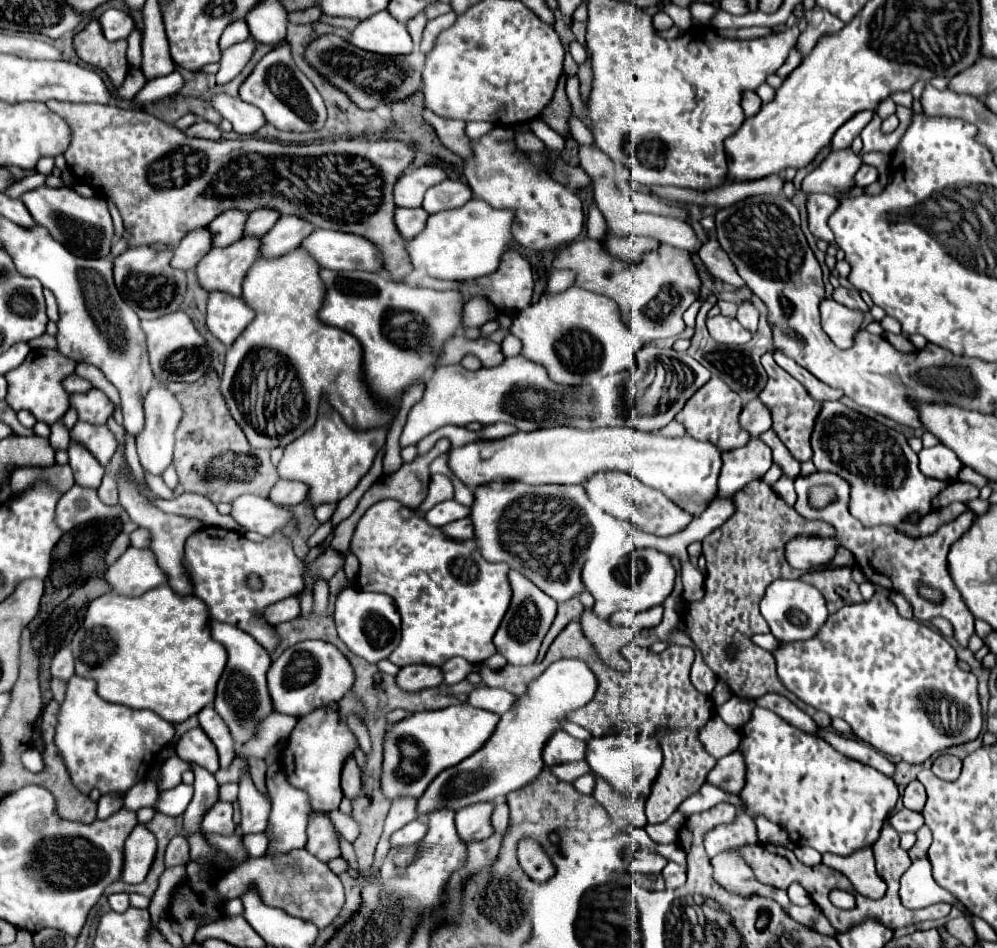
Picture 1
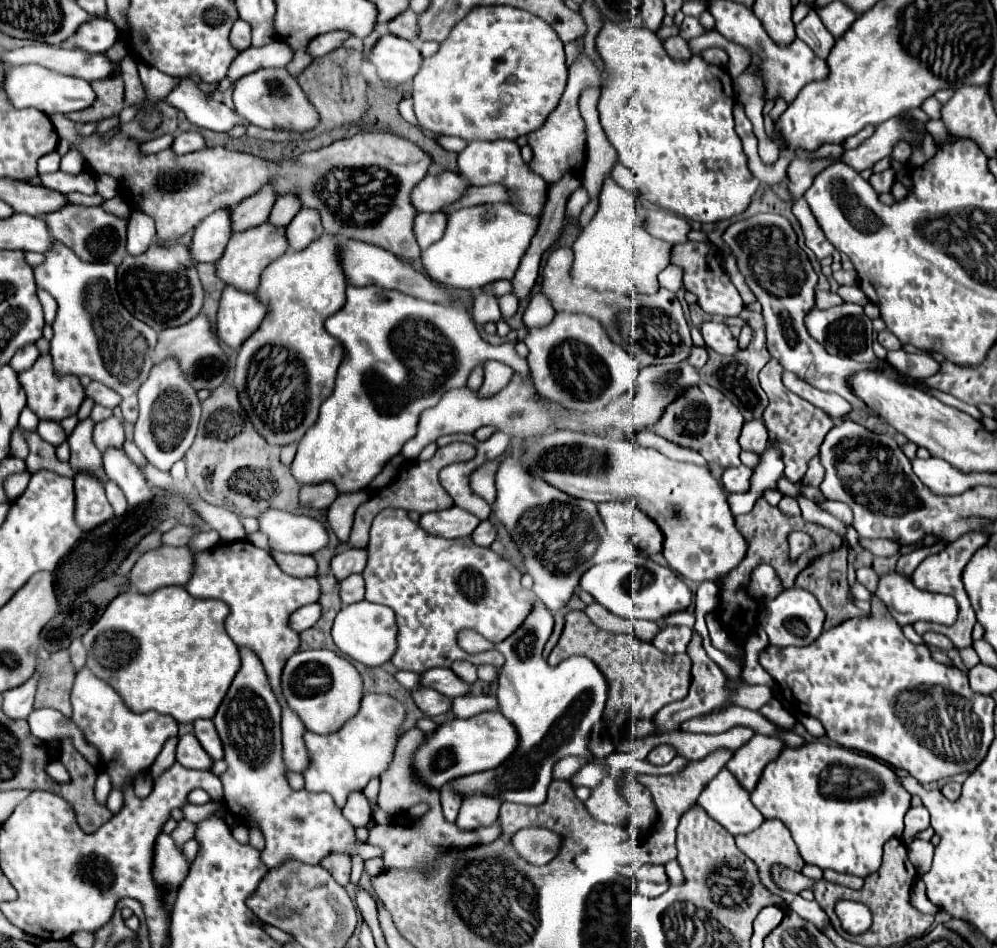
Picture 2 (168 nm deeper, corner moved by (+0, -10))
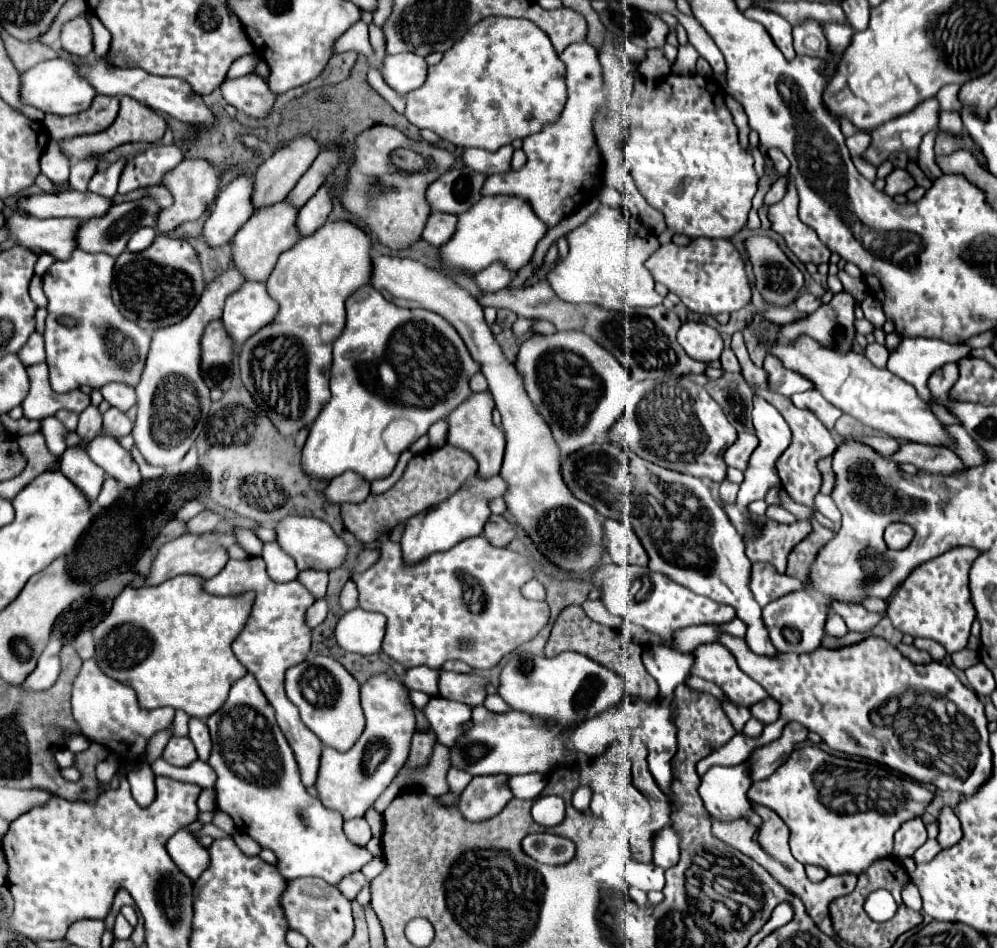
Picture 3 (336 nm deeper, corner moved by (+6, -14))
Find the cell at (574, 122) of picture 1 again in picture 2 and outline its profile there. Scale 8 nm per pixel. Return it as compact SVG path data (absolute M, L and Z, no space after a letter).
M610 177L602 185L600 209L574 241L572 279L580 285L622 295L652 295L658 289L658 273L670 263L672 245L652 237L636 217L636 205Z

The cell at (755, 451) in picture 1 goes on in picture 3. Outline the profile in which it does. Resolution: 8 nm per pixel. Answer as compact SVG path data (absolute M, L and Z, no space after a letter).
M724 479L722 485L720 485L720 499L726 501L726 503L732 503L734 497L736 497L736 491L738 491L738 483L732 483L732 481Z

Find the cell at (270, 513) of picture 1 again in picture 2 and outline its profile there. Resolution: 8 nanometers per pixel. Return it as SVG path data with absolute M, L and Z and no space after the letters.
M270 509L258 521L260 531L268 535L274 551L314 555L328 545L326 527L312 517Z

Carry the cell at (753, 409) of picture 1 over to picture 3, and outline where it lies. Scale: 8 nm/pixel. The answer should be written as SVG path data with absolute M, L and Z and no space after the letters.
M738 433L738 439L734 441L734 445L730 445L728 451L724 453L724 461L728 463L728 467L736 467L744 471L752 451L756 449L756 443L758 439L754 433Z

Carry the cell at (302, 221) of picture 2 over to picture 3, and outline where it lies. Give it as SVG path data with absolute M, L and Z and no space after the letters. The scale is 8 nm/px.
M320 187L318 193L314 197L310 197L310 201L298 211L296 227L298 227L300 237L312 235L312 231L316 231L320 225L324 225L330 211L332 211L332 201L330 201L328 189Z

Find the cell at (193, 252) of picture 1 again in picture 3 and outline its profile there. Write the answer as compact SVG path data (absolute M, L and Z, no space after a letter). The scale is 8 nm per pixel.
M236 177L216 199L216 205L202 227L202 239L208 247L222 247L232 241L236 231L252 217L250 203L252 183L246 177Z

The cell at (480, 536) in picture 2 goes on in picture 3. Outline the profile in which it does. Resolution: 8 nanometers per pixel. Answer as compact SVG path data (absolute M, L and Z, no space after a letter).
M504 517L488 519L488 523L484 525L484 533L482 533L482 537L486 537L488 543L494 547L506 547L514 539L514 535L516 535L514 525L506 521Z

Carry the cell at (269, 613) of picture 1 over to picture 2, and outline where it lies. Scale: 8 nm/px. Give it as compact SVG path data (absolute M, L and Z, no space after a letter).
M314 603L314 605L304 605L304 607L300 607L298 611L292 613L292 617L290 617L290 627L292 627L294 631L304 631L304 629L312 627L312 625L320 619L320 613L322 613L322 607L320 607L318 603Z

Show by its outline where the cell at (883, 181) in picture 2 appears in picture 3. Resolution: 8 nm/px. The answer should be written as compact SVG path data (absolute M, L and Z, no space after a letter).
M894 169L888 177L886 177L886 187L884 193L894 197L894 195L904 195L908 189L914 187L914 179L908 175L906 169Z

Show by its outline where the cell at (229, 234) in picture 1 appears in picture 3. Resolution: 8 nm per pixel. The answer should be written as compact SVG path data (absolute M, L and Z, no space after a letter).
M300 135L286 147L278 149L268 161L264 161L254 175L254 191L252 191L254 209L264 209L264 207L272 207L272 205L280 203L280 199L284 199L288 195L288 191L292 191L292 187L298 183L298 179L312 165L318 151L320 151L320 145L310 135Z

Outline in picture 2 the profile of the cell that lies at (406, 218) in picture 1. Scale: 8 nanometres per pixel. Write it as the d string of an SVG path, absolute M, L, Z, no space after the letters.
M418 213L414 231L420 249L426 249L434 241L438 241L446 231L446 223L448 223L446 213Z

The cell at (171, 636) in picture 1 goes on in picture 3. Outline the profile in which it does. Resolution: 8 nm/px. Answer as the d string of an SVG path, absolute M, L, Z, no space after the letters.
M180 575L168 579L156 587L126 587L112 605L108 617L98 623L92 631L96 643L96 663L104 675L132 687L138 697L138 705L142 709L158 709L172 707L180 709L190 717L206 719L220 705L224 705L228 691L234 681L244 677L248 671L234 657L230 643L242 631L254 595L238 595L238 597L214 597L202 591L202 579L194 575Z

